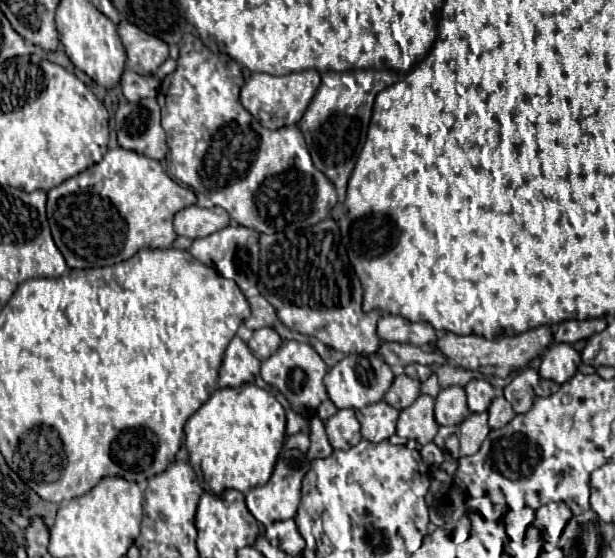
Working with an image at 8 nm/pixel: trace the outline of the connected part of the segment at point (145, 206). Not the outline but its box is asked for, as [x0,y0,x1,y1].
[48,148,196,268]

